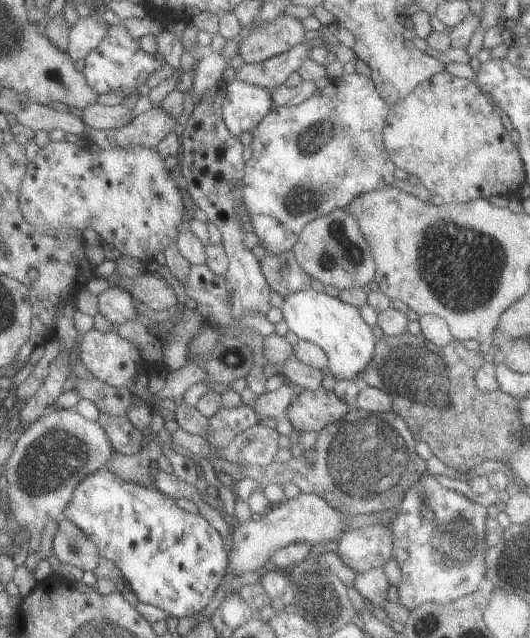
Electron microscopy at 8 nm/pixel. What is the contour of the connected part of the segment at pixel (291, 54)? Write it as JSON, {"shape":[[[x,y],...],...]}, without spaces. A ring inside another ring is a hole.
{"shape":[[[304,40],[283,53],[256,64],[239,63],[234,68],[233,79],[250,86],[259,86],[266,90],[283,84],[285,79],[296,71],[308,55],[309,47]]]}

